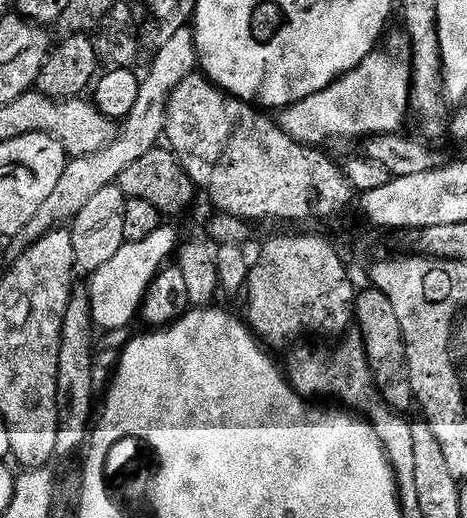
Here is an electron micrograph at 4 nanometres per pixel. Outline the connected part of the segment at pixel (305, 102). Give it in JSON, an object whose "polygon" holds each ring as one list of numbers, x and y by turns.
{"polygon":[[403,34,390,35,387,36,387,39,389,38,388,44,386,44,386,39,383,46,369,53,359,65,350,69,341,79,336,79,326,89,283,108,278,115,278,122,282,130,294,141,317,149,323,148,325,146,323,143,328,143,331,139,358,139,358,141,364,141,369,136,399,132,402,128,400,126,404,123,404,118,410,115,412,48]]}

